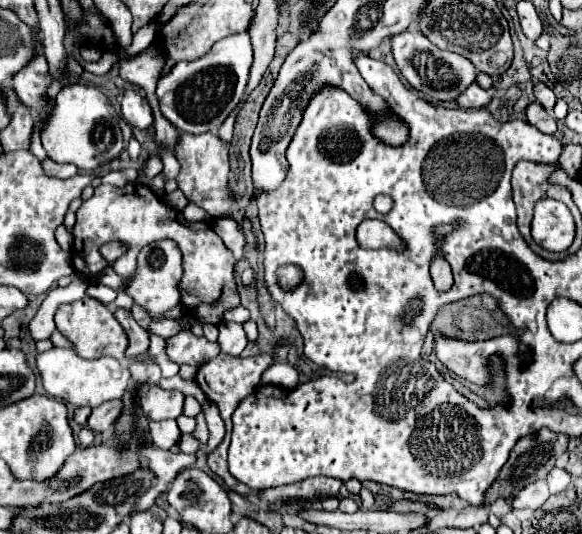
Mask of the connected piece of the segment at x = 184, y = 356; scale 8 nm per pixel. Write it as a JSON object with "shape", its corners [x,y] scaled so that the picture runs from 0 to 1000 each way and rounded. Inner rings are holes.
{"shape":[[[321,618],[287,637],[287,663],[304,682],[345,685],[376,663],[376,644],[366,644],[352,629],[335,629]]]}

